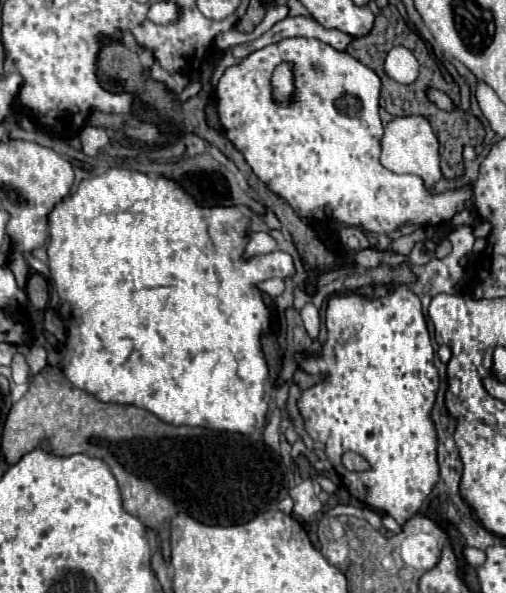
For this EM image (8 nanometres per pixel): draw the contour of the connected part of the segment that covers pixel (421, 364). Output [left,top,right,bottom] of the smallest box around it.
[297,286,439,524]

